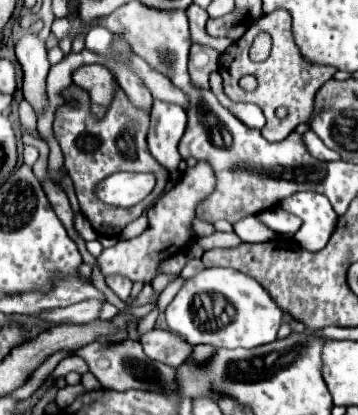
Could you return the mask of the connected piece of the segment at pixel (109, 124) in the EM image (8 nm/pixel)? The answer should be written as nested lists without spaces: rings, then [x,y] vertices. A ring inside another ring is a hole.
[[[68,86],[62,90],[64,100],[78,100],[80,106],[58,106],[54,116],[54,136],[62,148],[64,164],[68,174],[74,180],[76,196],[80,202],[80,208],[86,212],[92,228],[98,236],[118,236],[120,230],[136,220],[158,196],[164,192],[168,184],[168,172],[158,166],[158,162],[150,156],[148,144],[146,144],[146,132],[148,132],[148,120],[150,114],[144,108],[138,108],[128,100],[128,96],[122,90],[116,90],[116,96],[112,98],[112,104],[108,106],[104,118],[96,120],[96,116],[90,110],[90,96],[80,86]],[[120,170],[134,170],[134,172],[154,172],[156,174],[156,188],[152,194],[148,194],[142,202],[138,202],[132,208],[112,208],[104,204],[102,200],[94,198],[94,186],[102,182],[106,176],[120,172]]]

